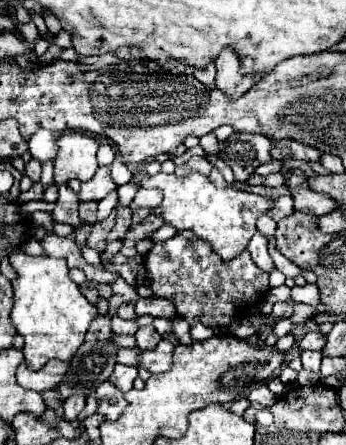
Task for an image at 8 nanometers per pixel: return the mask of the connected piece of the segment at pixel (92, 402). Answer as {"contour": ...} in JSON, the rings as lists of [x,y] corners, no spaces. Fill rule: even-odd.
{"contour":[[[94,394],[89,395],[87,397],[85,408],[83,409],[83,411],[80,413],[80,415],[76,419],[77,425],[80,425],[80,428],[83,428],[82,421],[88,416],[91,416],[94,413],[96,413],[96,409],[97,409],[97,400]]]}

